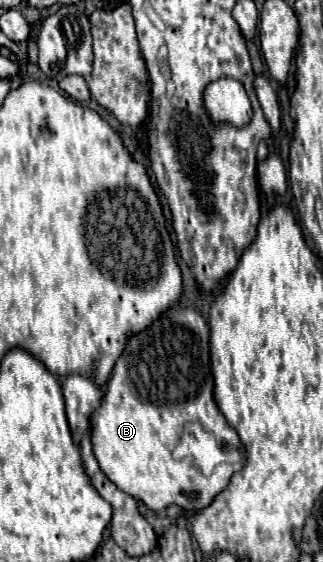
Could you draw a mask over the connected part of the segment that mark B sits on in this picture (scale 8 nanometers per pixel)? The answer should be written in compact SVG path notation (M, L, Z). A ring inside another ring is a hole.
M174 304L152 326L132 336L122 356L118 358L108 382L104 404L92 416L92 444L96 448L96 460L100 468L104 468L104 474L118 488L124 488L124 492L136 496L136 500L142 500L150 510L164 510L172 504L180 506L186 512L204 510L228 486L230 474L240 470L240 464L216 466L214 472L206 474L194 464L192 458L174 460L172 450L180 444L186 422L200 422L206 430L210 430L216 436L216 446L223 452L240 448L240 438L236 436L238 432L220 414L214 400L208 322L194 308L182 308Z

